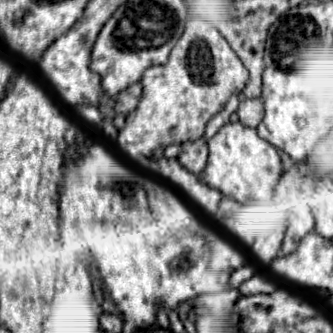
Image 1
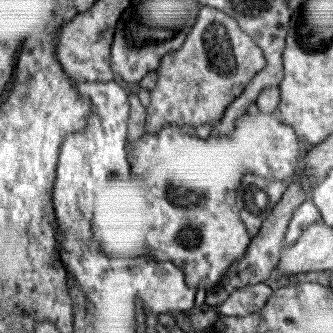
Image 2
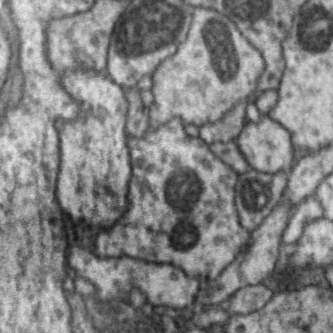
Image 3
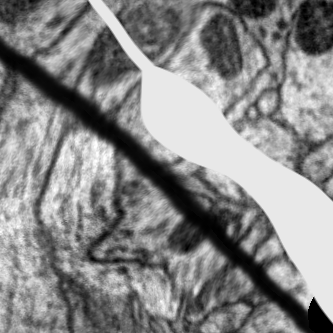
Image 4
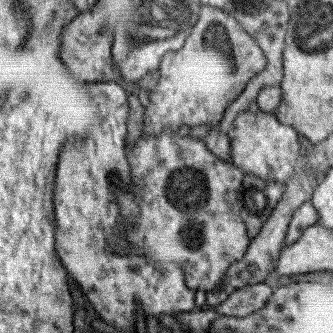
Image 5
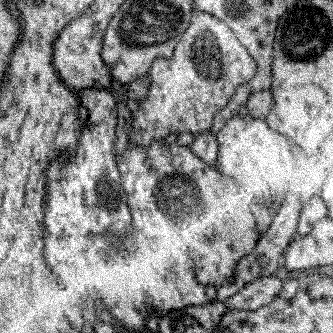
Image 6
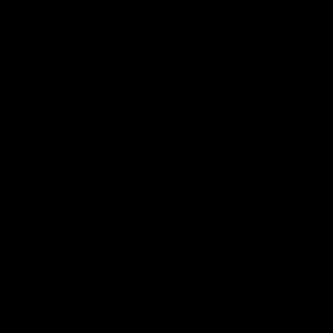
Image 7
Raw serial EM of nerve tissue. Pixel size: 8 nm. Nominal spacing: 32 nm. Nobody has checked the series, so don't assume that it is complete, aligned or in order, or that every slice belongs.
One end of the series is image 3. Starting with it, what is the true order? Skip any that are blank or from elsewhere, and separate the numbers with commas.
3, 4, 2, 5, 6, 1

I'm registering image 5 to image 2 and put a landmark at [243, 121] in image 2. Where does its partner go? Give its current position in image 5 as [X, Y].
[243, 121]

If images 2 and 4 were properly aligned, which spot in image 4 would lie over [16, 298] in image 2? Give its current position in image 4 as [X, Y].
[10, 303]

